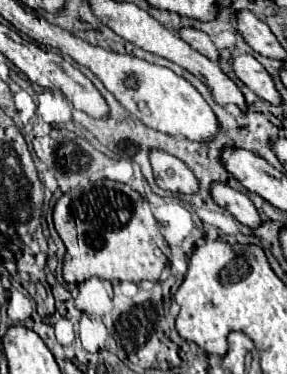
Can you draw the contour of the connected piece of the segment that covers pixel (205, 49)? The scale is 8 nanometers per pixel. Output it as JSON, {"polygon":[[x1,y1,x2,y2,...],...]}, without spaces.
{"polygon":[[179,29,179,37,183,41,187,41,195,51,199,51,201,55,209,57,211,61,219,61,221,53,219,49,213,45,213,41,209,39,209,35,205,35,203,31,197,31,197,29]]}

